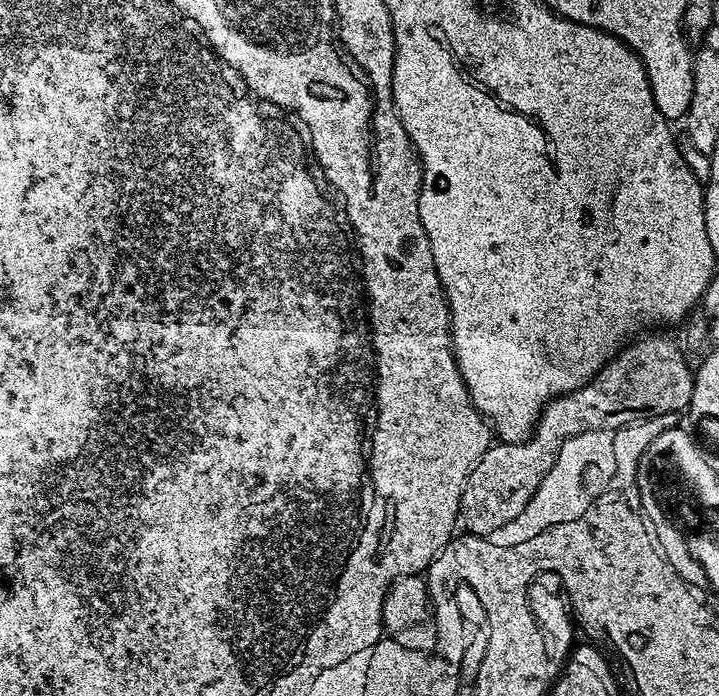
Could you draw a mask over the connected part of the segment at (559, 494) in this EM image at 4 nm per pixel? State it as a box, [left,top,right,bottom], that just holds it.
[488,429,617,546]

